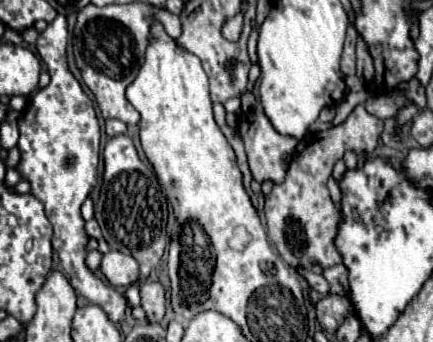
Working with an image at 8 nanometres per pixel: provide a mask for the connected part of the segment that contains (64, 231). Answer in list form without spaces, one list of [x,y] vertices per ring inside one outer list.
[[[57,16],[36,41],[37,53],[47,64],[47,72],[51,82],[33,92],[29,104],[19,116],[19,152],[21,160],[17,164],[17,172],[21,180],[31,184],[31,194],[43,202],[45,214],[53,226],[53,250],[57,252],[63,270],[71,276],[71,286],[77,294],[81,294],[89,304],[97,304],[109,316],[111,322],[119,324],[123,320],[127,300],[109,284],[95,278],[93,272],[85,266],[85,220],[81,218],[81,204],[89,196],[95,180],[97,180],[97,164],[99,164],[99,122],[95,116],[95,108],[91,98],[83,92],[77,78],[67,68],[67,20],[65,16]]]

